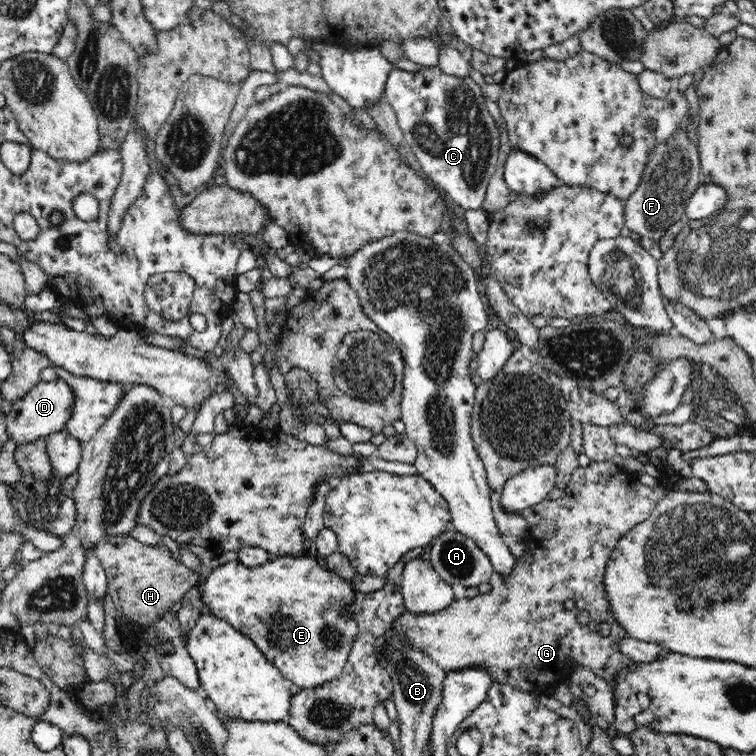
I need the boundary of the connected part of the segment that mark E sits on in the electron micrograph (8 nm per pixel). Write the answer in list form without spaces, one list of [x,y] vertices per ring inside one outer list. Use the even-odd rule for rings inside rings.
[[[271,557],[266,563],[246,568],[240,561],[231,561],[213,570],[202,585],[203,601],[212,615],[225,620],[245,634],[262,651],[284,678],[300,689],[314,688],[342,674],[360,625],[354,621],[350,606],[356,602],[356,587],[349,580],[326,568],[320,559]]]

